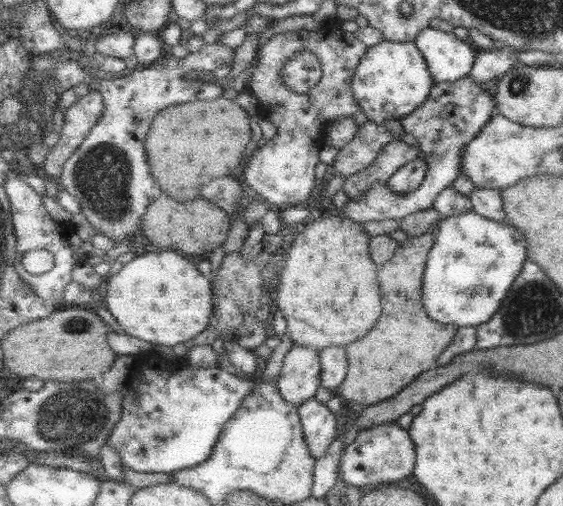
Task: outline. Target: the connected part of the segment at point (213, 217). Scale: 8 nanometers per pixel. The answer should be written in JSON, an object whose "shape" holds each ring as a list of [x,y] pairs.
{"shape":[[[161,195],[153,207],[149,207],[145,215],[145,235],[153,241],[153,245],[161,249],[182,253],[195,260],[205,259],[205,254],[221,247],[229,235],[233,216],[221,211],[217,205],[205,199],[197,199],[193,203],[179,203],[169,195]]]}

